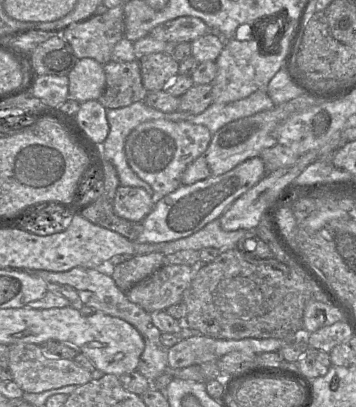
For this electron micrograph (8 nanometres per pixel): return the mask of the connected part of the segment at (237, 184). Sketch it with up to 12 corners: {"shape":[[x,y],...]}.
{"shape":[[257,156],[155,200],[136,242],[192,235],[265,175]]}

